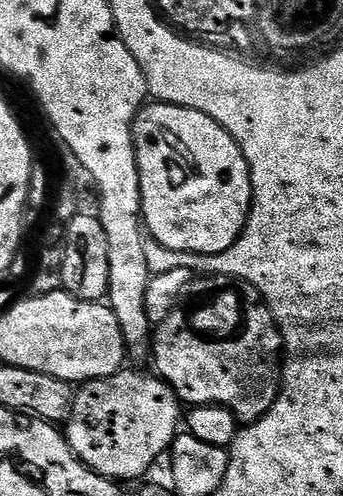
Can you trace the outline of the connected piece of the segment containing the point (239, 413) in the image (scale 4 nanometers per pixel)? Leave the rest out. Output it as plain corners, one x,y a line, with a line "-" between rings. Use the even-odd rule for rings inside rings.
242,281
230,285
232,287
228,291
217,292
215,299
197,300
195,319
189,312
176,309
165,322
158,324
153,335
154,370
158,378
175,390
184,404
200,407
216,403
218,407
227,407
240,424
246,425
258,421
275,404
279,395
283,339
271,310
259,298
258,291
-
211,331
215,331
219,339
210,339

